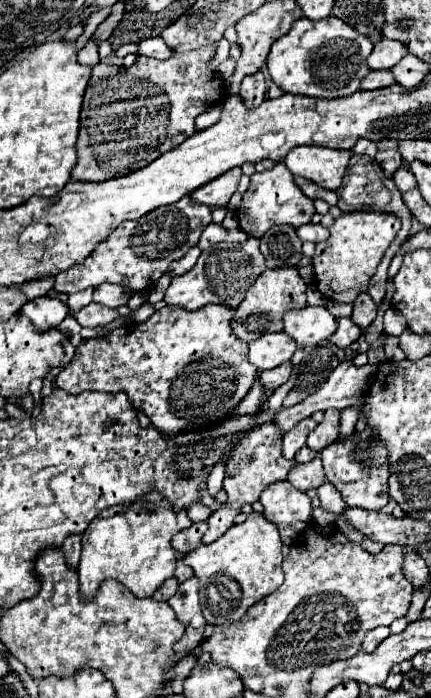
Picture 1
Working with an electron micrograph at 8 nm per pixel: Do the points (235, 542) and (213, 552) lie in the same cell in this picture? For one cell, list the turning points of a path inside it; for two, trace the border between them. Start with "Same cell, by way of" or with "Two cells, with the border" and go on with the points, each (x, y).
Same cell, by way of (220, 550)

